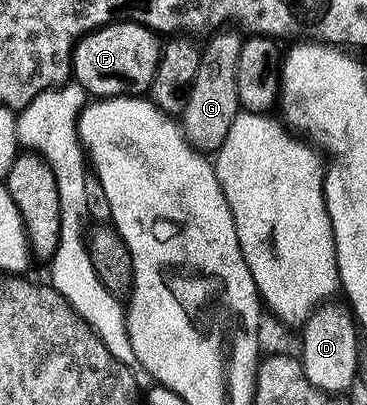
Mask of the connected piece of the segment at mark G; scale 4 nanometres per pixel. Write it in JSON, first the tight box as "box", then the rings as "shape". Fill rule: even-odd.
{"box":[180,30,244,154],"shape":[[[219,30],[209,37],[205,45],[201,45],[202,57],[194,68],[194,81],[192,90],[188,94],[188,102],[180,114],[180,127],[185,134],[186,140],[198,151],[204,154],[216,152],[228,136],[228,130],[232,130],[239,123],[238,112],[240,105],[236,94],[236,65],[240,63],[240,46],[244,36],[238,30]]]}

